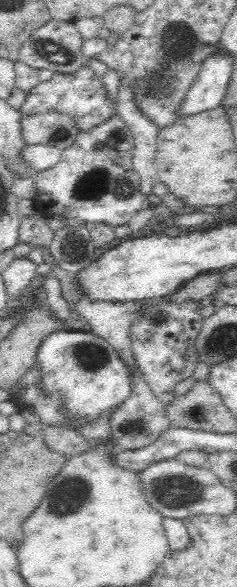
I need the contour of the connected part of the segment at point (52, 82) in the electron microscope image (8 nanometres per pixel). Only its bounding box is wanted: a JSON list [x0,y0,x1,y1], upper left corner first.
[20,68,112,132]

